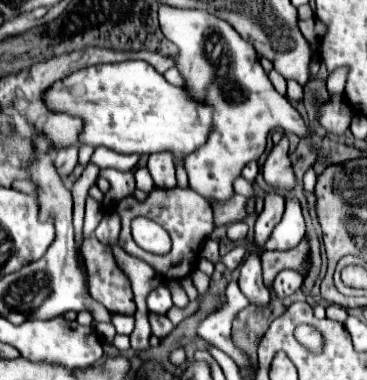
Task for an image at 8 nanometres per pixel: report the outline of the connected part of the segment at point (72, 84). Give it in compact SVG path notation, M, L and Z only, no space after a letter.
M142 60L100 64L100 66L86 68L82 72L74 72L62 82L56 82L52 90L44 94L44 100L48 102L48 108L52 112L68 112L84 120L84 144L106 146L120 154L150 155L156 152L170 152L176 162L176 178L180 180L180 186L186 186L184 158L206 144L214 126L212 106L192 98L186 88L170 84L160 72L156 72L150 64Z

